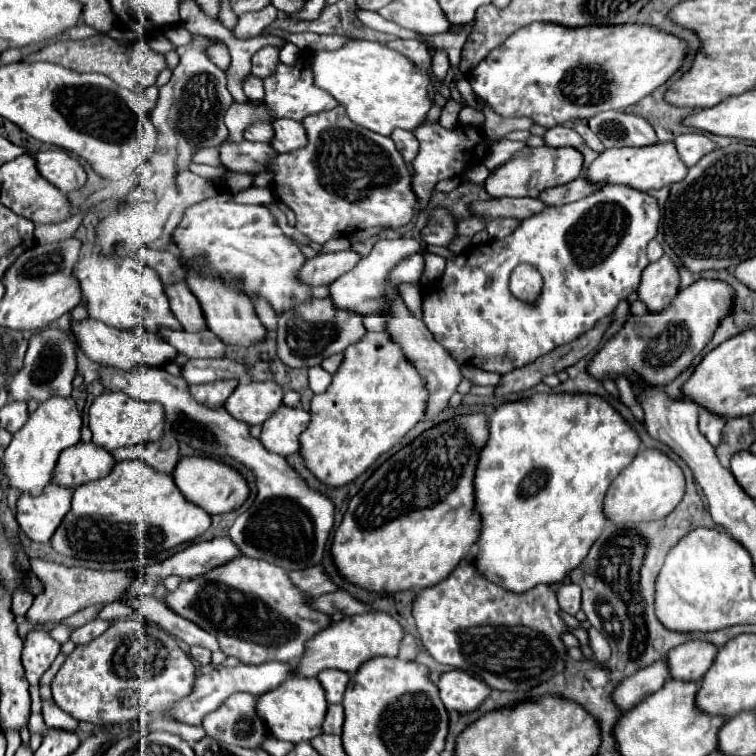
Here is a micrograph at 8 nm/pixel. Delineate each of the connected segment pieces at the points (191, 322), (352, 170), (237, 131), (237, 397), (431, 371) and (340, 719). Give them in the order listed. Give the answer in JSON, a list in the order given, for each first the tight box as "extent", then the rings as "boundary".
[{"extent":[166,282,208,332],"boundary":[[[186,282],[166,288],[166,296],[170,300],[170,308],[172,308],[174,316],[180,320],[180,324],[184,326],[186,332],[202,332],[208,328],[202,306],[196,300],[196,296],[190,292]]]},{"extent":[272,106,424,244],"boundary":[[[336,106],[322,114],[312,114],[304,118],[302,124],[308,134],[308,146],[280,154],[274,160],[272,190],[278,194],[278,200],[296,214],[296,228],[312,242],[324,244],[330,238],[346,238],[350,232],[376,226],[384,230],[400,230],[412,222],[416,212],[424,212],[412,190],[412,174],[408,172],[406,162],[398,154],[392,138],[356,126],[344,112],[344,106]]]},{"extent":[224,102,270,142],"boundary":[[[252,102],[246,104],[232,104],[232,110],[224,116],[224,123],[228,126],[228,141],[241,142],[244,140],[243,131],[256,120],[270,120],[266,106],[254,106]]]},{"extent":[226,382,282,426],"boundary":[[[240,382],[226,400],[228,414],[248,426],[264,424],[282,404],[282,388],[276,382]]]},{"extent":[386,298,462,418],"boundary":[[[392,298],[392,310],[388,312],[390,322],[386,332],[392,332],[392,340],[398,342],[404,350],[404,354],[408,356],[408,360],[420,370],[422,378],[426,380],[426,386],[430,390],[430,400],[428,400],[428,412],[426,418],[434,418],[440,410],[444,410],[448,406],[450,396],[456,392],[460,380],[462,380],[462,366],[458,366],[458,362],[432,338],[432,334],[428,332],[428,328],[424,326],[422,320],[416,320],[404,306],[402,298]]]},{"extent":[322,704,344,734],"boundary":[[[341,704],[328,705],[326,718],[322,724],[324,734],[340,734],[344,724],[344,709]]]}]

